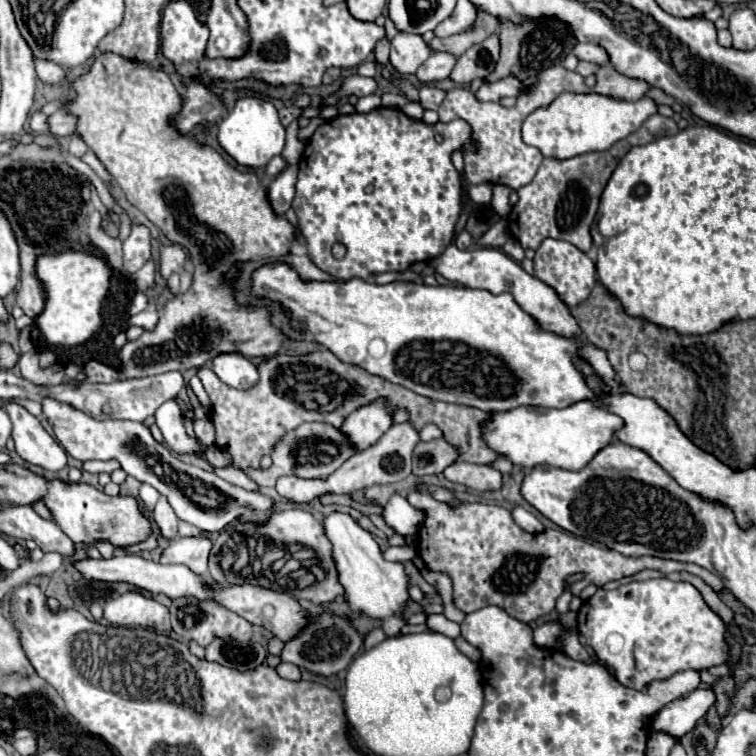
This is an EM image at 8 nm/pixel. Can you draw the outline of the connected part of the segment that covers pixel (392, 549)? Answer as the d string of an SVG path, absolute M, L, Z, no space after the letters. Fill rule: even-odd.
M409 545L389 546L384 552L383 557L388 561L404 562L409 561L416 555L416 550Z

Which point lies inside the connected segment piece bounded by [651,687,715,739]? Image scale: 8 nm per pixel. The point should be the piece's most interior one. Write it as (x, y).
(677, 718)

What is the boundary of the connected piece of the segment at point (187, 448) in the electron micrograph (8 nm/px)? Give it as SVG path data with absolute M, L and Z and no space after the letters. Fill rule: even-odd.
M171 399L163 403L157 413L157 427L163 433L165 445L175 453L175 455L187 455L187 457L201 457L203 449L199 447L199 441L195 437L189 437L185 433L185 427L181 423L181 409L179 405Z

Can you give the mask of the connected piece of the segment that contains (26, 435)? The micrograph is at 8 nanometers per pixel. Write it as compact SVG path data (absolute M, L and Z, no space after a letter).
M19 403L5 405L5 411L13 423L15 451L21 459L47 471L59 471L67 465L65 449L55 443L55 439L45 431L37 417L33 417Z

